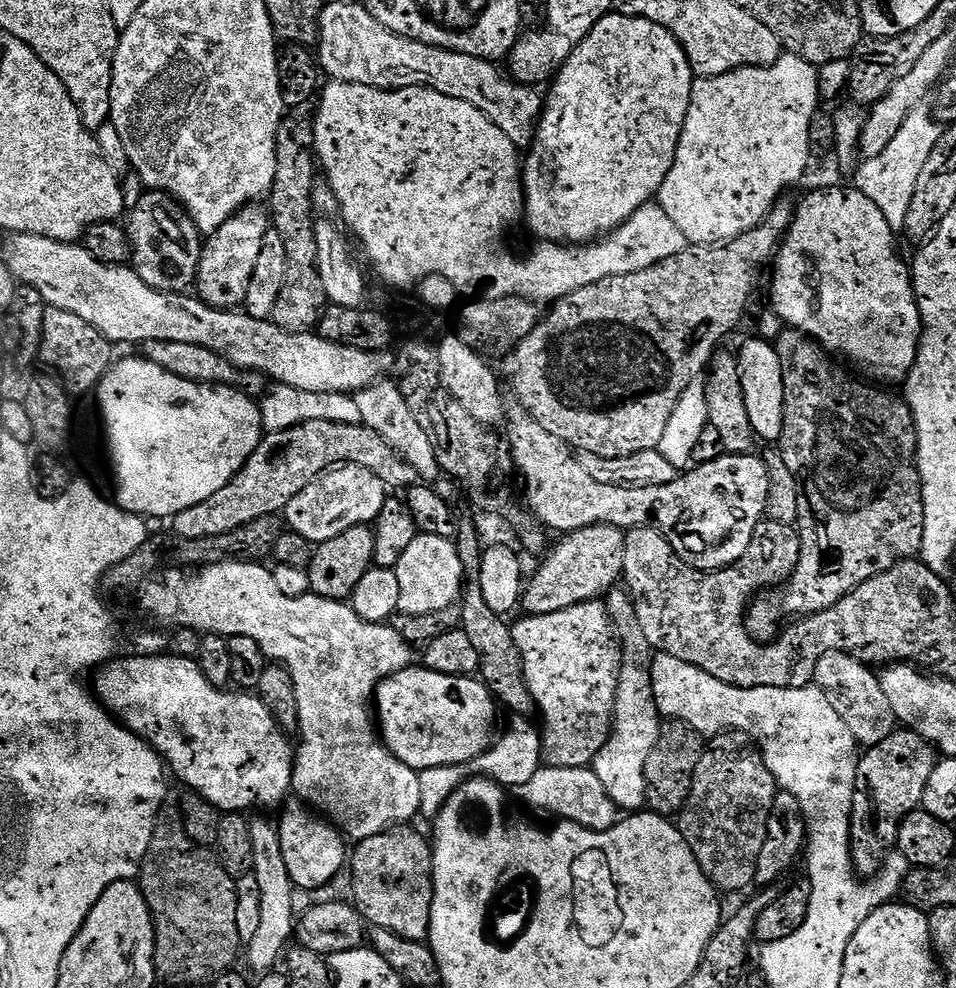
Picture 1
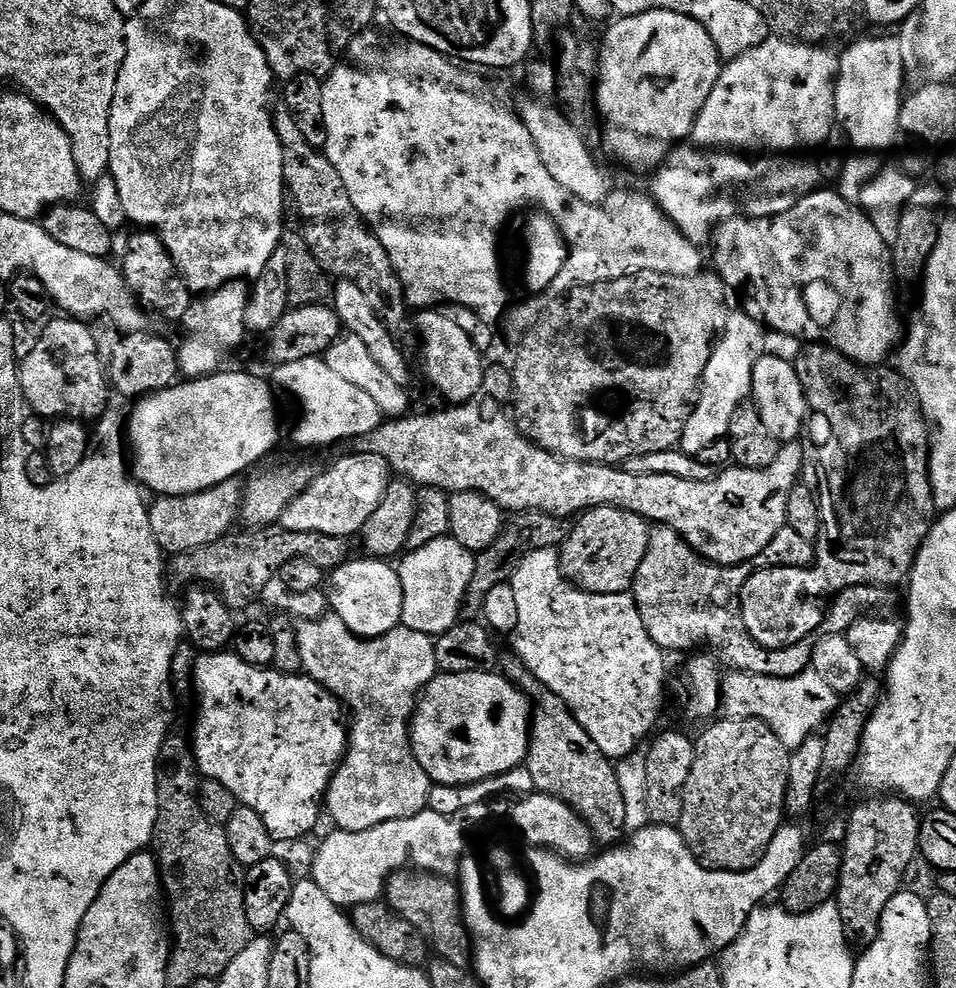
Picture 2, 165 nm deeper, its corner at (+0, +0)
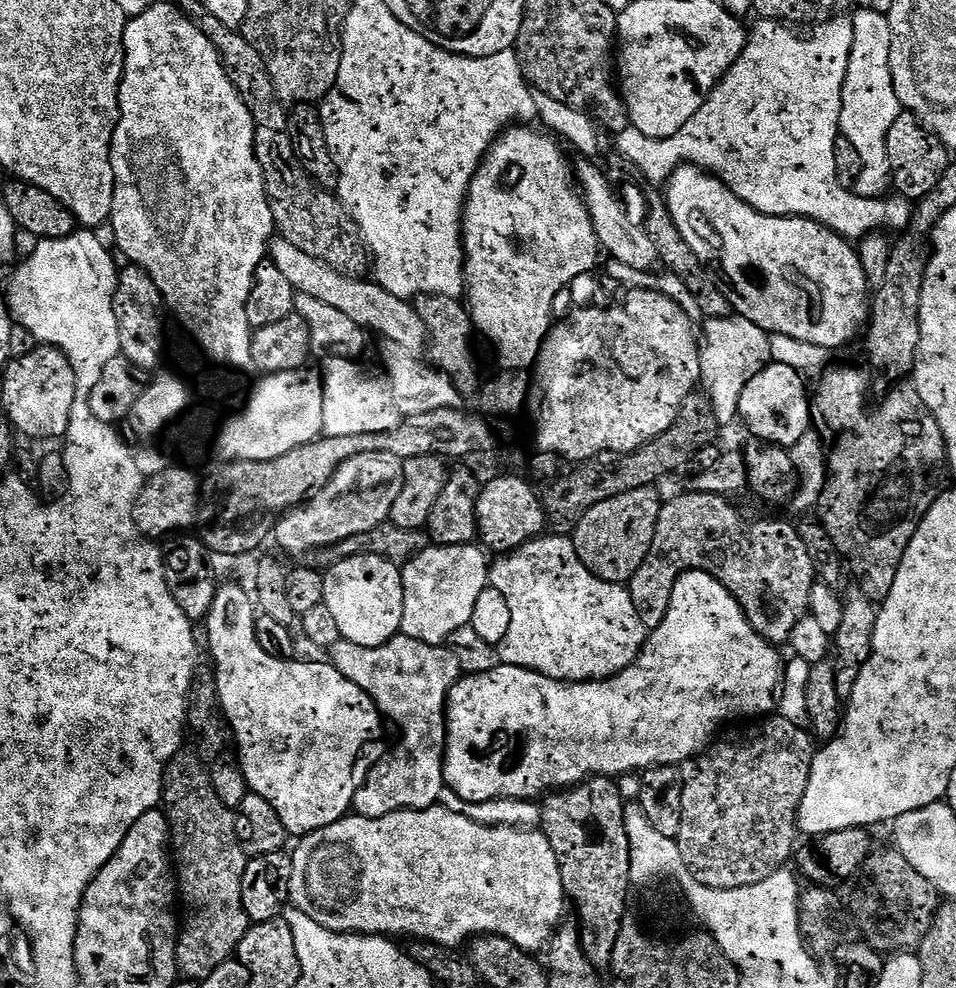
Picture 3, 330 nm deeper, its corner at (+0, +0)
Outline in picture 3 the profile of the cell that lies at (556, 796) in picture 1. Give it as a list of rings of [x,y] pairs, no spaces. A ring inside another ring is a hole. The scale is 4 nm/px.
[[[433,806],[430,808],[406,808],[402,812],[386,814],[382,818],[366,818],[349,814],[344,819],[303,837],[297,844],[300,845],[297,846],[296,852],[291,853],[292,873],[290,874],[290,894],[288,895],[291,907],[302,910],[302,914],[306,914],[306,918],[314,918],[314,922],[318,922],[318,926],[331,932],[357,936],[387,936],[389,938],[400,938],[400,935],[416,936],[412,938],[417,941],[428,940],[432,944],[441,944],[454,949],[467,945],[473,938],[504,936],[510,942],[517,944],[522,951],[536,954],[539,953],[539,948],[547,949],[549,947],[550,941],[561,923],[559,920],[564,916],[566,897],[562,886],[560,863],[554,854],[554,846],[550,846],[543,831],[536,828],[507,828],[501,824],[495,826],[479,824],[462,814],[454,814],[454,810]]]

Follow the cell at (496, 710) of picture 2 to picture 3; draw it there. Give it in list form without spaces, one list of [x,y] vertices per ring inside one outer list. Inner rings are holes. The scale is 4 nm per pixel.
[[[683,572],[672,591],[670,606],[666,618],[657,628],[651,629],[648,639],[644,642],[644,649],[638,654],[629,668],[619,672],[617,676],[610,676],[607,680],[586,680],[583,684],[573,684],[554,678],[546,678],[534,670],[526,670],[509,664],[499,664],[494,670],[486,674],[461,675],[448,695],[448,741],[444,747],[444,782],[447,788],[458,794],[471,804],[490,802],[491,800],[531,800],[539,801],[549,792],[575,788],[585,780],[594,776],[621,778],[627,772],[655,770],[661,766],[680,766],[685,760],[705,751],[717,739],[720,727],[727,720],[740,720],[743,716],[764,718],[775,713],[778,708],[778,693],[782,683],[782,659],[777,645],[772,644],[766,637],[756,632],[748,621],[748,615],[736,601],[735,596],[728,591],[725,584],[715,580],[705,572]]]

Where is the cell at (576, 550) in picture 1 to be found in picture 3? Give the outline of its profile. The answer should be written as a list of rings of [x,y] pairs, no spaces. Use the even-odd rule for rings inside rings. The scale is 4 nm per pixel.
[[[655,487],[642,490],[630,490],[630,494],[618,494],[606,502],[598,502],[582,522],[578,522],[576,531],[571,537],[572,545],[582,558],[582,566],[598,578],[611,584],[627,585],[638,574],[642,562],[652,549],[654,534],[658,526],[662,499]]]

